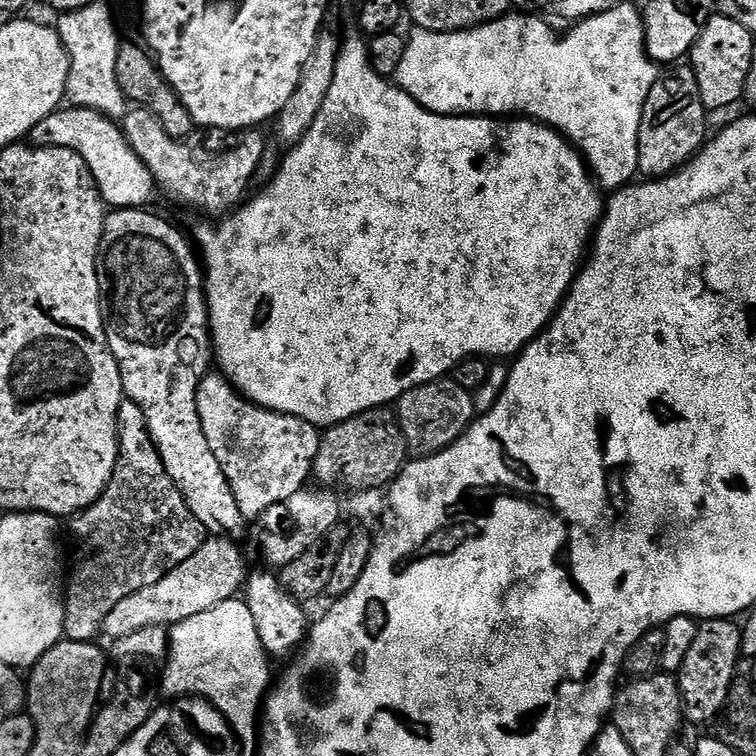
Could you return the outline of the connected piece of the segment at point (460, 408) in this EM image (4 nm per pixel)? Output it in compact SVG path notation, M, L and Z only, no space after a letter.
M452 378L418 386L398 401L400 427L404 429L404 436L417 457L433 456L435 452L449 448L459 436L468 431L477 416L473 391L460 386Z

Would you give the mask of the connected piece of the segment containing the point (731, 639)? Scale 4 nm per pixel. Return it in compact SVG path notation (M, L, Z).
M721 618L718 620L705 620L700 624L698 638L694 638L694 646L686 653L686 662L682 662L678 673L680 682L680 693L684 699L684 714L689 725L708 724L719 721L724 707L728 704L728 695L732 685L738 679L736 667L742 661L742 628L732 618Z

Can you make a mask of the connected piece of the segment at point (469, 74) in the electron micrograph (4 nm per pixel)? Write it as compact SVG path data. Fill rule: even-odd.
M626 2L614 10L606 10L601 16L592 16L589 20L573 23L572 28L565 36L555 36L552 28L544 20L536 16L524 17L524 14L509 14L501 16L499 20L491 20L489 24L480 24L477 28L468 28L465 32L426 32L413 31L411 40L407 41L404 57L398 66L394 77L395 83L401 90L409 92L423 108L431 112L438 112L441 116L487 116L489 118L504 118L509 114L523 114L529 120L535 120L555 128L561 136L565 136L580 155L584 157L591 173L599 187L604 190L624 188L637 179L640 167L638 166L638 134L642 126L642 114L646 106L646 98L654 86L658 75L658 65L648 56L644 49L644 18L639 7L635 8L632 2Z

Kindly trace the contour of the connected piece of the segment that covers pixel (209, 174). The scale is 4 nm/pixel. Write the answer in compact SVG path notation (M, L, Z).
M133 107L122 121L124 136L127 137L132 149L146 162L152 176L155 177L157 185L161 189L166 188L178 199L186 202L192 208L201 208L204 212L220 212L228 214L237 206L245 203L249 195L248 187L264 160L264 136L260 130L241 130L231 133L232 144L225 146L221 152L203 152L200 148L191 148L191 143L175 140L166 130L162 130L162 122L145 108Z

